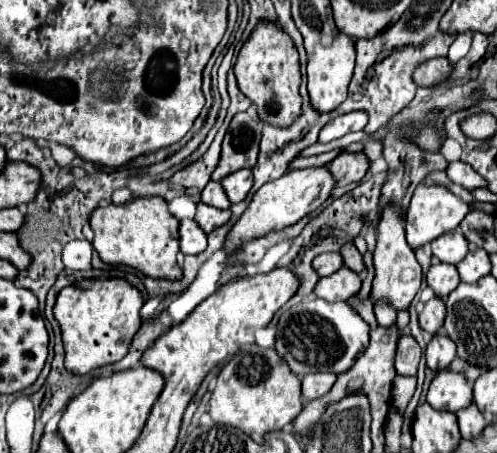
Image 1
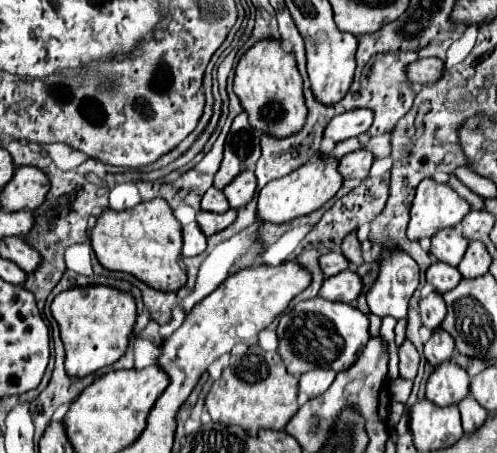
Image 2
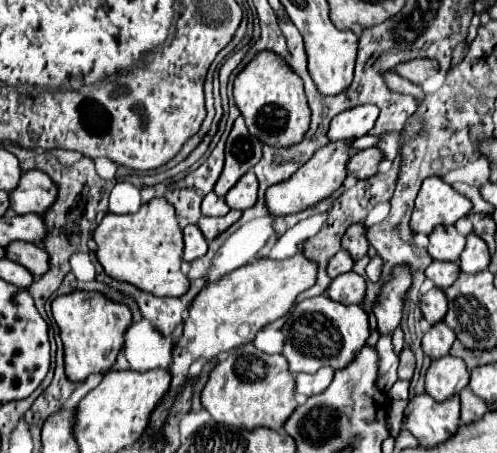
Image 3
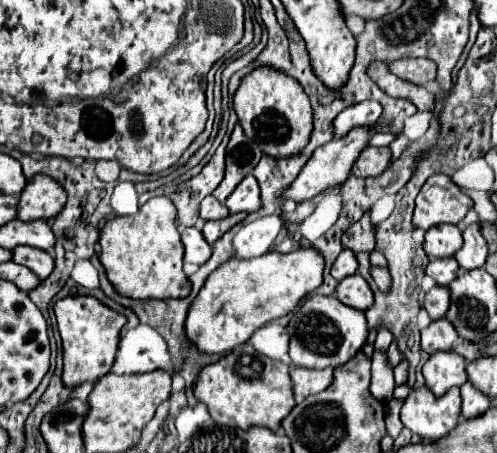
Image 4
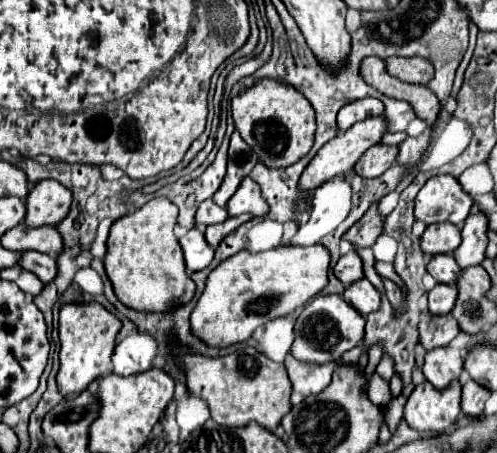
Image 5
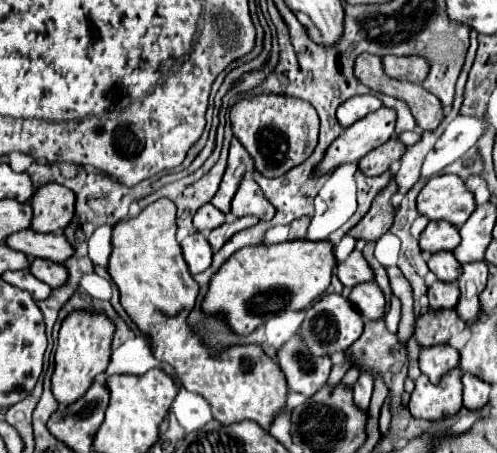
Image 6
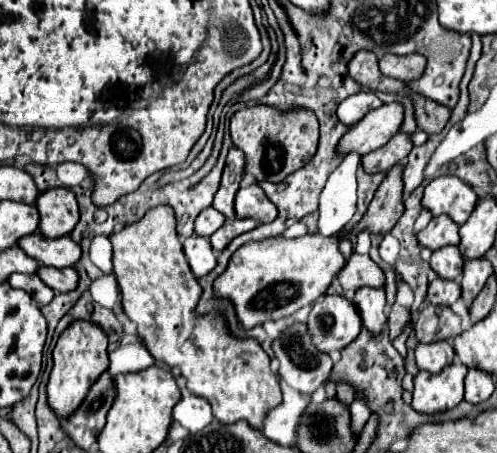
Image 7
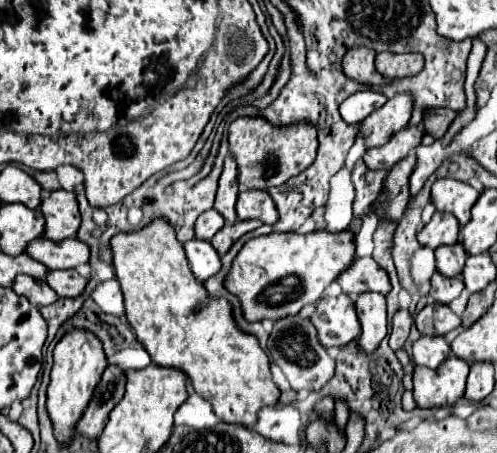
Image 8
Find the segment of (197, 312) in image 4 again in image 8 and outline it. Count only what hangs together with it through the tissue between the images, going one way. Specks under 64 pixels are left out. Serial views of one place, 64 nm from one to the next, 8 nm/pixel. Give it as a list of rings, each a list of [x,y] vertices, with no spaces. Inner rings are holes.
[[[310,232],[310,234],[268,234],[248,240],[236,254],[224,288],[238,296],[246,322],[280,320],[298,314],[302,306],[322,298],[326,286],[354,260],[352,232]]]

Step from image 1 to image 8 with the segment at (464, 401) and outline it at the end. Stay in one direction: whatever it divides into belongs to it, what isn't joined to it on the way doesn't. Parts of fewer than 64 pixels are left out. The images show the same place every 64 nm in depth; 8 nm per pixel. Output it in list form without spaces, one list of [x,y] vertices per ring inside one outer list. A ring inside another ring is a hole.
[[[422,336],[412,346],[412,358],[418,366],[426,366],[436,370],[438,364],[448,360],[452,356],[450,344],[440,336]]]

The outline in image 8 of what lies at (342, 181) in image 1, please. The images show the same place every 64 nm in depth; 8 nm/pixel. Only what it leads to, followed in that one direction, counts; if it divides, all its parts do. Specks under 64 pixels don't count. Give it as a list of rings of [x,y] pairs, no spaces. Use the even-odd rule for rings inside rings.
[[[406,126],[400,132],[396,132],[384,146],[370,148],[364,154],[364,164],[372,170],[390,170],[396,162],[400,162],[404,156],[410,154],[412,148],[420,144],[424,130],[420,126]]]

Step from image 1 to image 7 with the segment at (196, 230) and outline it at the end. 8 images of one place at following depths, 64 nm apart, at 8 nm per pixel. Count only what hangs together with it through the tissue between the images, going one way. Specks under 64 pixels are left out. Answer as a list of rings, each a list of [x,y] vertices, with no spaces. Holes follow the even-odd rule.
[[[194,234],[188,240],[184,240],[184,254],[196,278],[208,274],[216,266],[216,256],[212,252],[208,238],[204,236]]]

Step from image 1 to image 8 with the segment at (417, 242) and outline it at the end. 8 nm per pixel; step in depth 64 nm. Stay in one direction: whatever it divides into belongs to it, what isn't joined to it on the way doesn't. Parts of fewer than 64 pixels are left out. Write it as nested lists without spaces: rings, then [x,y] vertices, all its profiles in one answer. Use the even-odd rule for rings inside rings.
[[[440,178],[432,184],[430,202],[436,206],[438,212],[454,214],[460,226],[464,226],[470,220],[470,210],[478,196],[480,192],[474,190],[470,184],[452,178]]]

